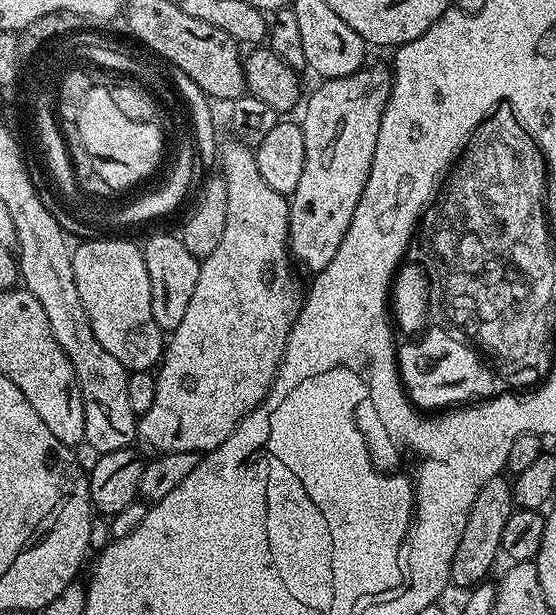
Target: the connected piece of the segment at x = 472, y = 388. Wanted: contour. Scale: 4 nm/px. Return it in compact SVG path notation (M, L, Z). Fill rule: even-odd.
M431 329L426 330L419 338L416 338L417 341L402 348L399 347L397 351L398 374L402 380L402 386L414 406L423 411L437 411L464 404L469 400L475 401L491 397L496 392L497 387L493 381L494 374L482 356L466 342L461 343L441 329Z

